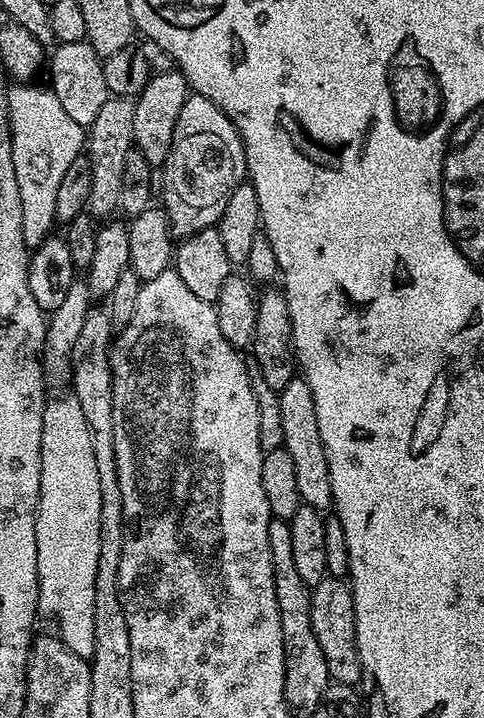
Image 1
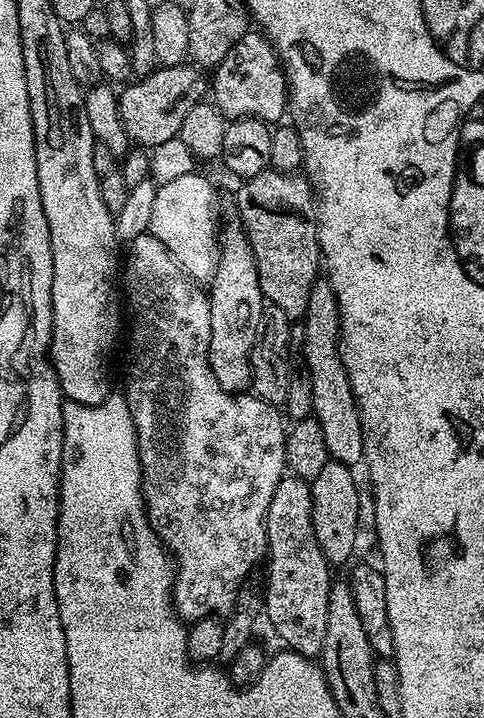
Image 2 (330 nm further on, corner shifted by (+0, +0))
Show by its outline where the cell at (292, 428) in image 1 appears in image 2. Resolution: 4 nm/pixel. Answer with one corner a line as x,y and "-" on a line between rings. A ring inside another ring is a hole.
318,278
314,282
310,290
310,302
306,302
306,310
302,317
303,324
305,364
303,367
308,373
314,390
312,416
318,422
318,426
322,426
322,439
326,442
329,457
339,464
359,465
364,458
362,422
358,414
354,390
350,390
350,378
346,374
346,366
342,366
340,357
338,298
327,279

